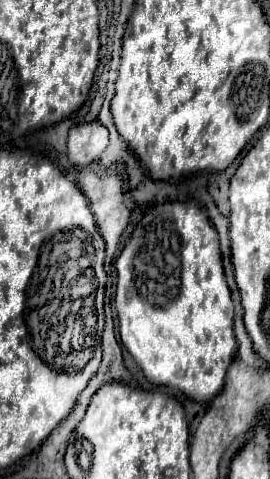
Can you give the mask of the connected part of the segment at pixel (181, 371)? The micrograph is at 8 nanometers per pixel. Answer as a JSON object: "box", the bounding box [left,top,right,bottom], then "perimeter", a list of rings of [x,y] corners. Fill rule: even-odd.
{"box":[114,202,236,402],"perimeter":[[[166,202],[166,204],[146,208],[130,242],[118,256],[116,268],[118,268],[118,286],[116,286],[114,304],[116,304],[116,312],[118,312],[118,322],[120,322],[120,338],[122,338],[122,344],[128,348],[128,352],[132,354],[132,358],[136,360],[136,364],[142,368],[146,380],[150,384],[176,388],[176,390],[184,392],[188,398],[192,398],[194,402],[210,402],[222,390],[228,366],[232,364],[232,360],[236,356],[236,336],[234,336],[234,322],[232,322],[234,306],[232,306],[232,298],[230,298],[230,288],[224,280],[224,268],[222,268],[222,258],[220,258],[220,248],[218,248],[218,234],[214,230],[214,226],[210,224],[206,210],[202,206],[198,206],[196,202],[186,202],[186,204]]]}

